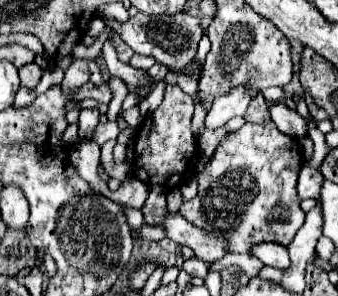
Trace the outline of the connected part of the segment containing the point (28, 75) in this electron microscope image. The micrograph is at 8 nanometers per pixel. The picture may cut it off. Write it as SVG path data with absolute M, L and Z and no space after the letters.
M34 62L18 69L20 85L30 90L34 89L39 83L43 70Z

